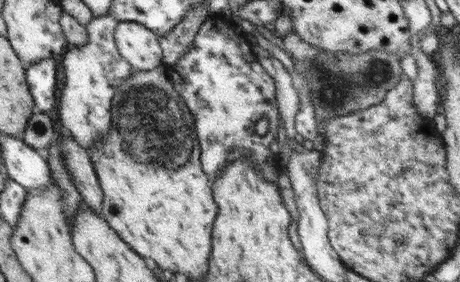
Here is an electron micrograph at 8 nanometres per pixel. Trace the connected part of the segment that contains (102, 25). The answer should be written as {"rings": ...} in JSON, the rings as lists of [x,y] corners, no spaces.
{"rings":[[[113,16],[93,17],[90,22],[85,26],[87,28],[88,40],[82,47],[68,46],[68,50],[62,54],[62,61],[64,63],[64,76],[66,83],[62,88],[62,94],[58,102],[58,114],[61,124],[68,130],[70,134],[82,145],[90,154],[93,144],[101,137],[104,136],[112,126],[111,106],[112,99],[118,87],[122,84],[124,79],[134,74],[134,69],[125,58],[120,56],[117,49],[114,29],[119,23]]]}

